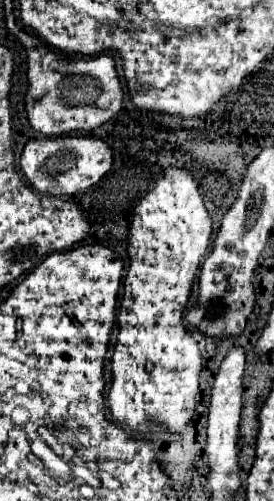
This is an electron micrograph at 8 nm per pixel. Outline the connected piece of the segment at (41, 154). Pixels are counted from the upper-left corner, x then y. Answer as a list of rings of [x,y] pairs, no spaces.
[[[92,136],[74,138],[38,138],[24,146],[20,156],[20,170],[30,182],[32,190],[50,196],[74,196],[94,186],[112,166],[112,150],[106,142]]]

